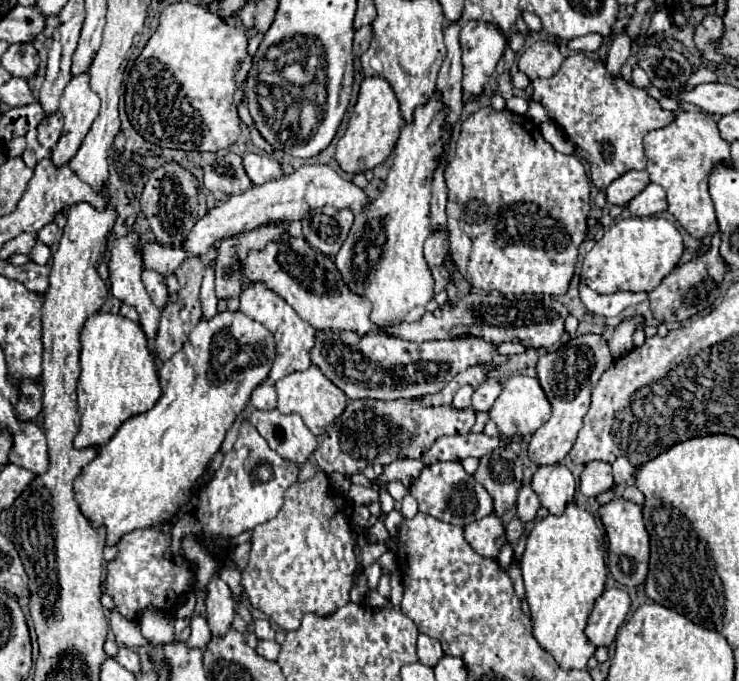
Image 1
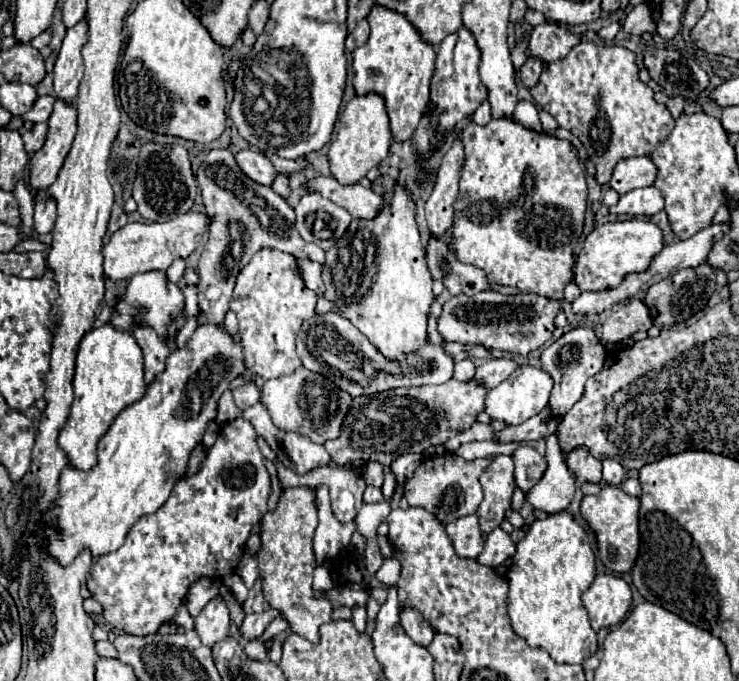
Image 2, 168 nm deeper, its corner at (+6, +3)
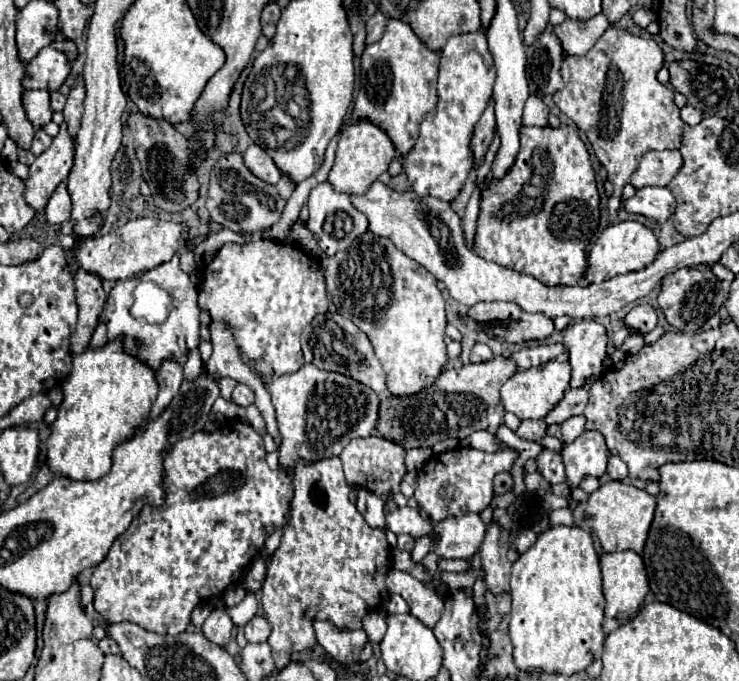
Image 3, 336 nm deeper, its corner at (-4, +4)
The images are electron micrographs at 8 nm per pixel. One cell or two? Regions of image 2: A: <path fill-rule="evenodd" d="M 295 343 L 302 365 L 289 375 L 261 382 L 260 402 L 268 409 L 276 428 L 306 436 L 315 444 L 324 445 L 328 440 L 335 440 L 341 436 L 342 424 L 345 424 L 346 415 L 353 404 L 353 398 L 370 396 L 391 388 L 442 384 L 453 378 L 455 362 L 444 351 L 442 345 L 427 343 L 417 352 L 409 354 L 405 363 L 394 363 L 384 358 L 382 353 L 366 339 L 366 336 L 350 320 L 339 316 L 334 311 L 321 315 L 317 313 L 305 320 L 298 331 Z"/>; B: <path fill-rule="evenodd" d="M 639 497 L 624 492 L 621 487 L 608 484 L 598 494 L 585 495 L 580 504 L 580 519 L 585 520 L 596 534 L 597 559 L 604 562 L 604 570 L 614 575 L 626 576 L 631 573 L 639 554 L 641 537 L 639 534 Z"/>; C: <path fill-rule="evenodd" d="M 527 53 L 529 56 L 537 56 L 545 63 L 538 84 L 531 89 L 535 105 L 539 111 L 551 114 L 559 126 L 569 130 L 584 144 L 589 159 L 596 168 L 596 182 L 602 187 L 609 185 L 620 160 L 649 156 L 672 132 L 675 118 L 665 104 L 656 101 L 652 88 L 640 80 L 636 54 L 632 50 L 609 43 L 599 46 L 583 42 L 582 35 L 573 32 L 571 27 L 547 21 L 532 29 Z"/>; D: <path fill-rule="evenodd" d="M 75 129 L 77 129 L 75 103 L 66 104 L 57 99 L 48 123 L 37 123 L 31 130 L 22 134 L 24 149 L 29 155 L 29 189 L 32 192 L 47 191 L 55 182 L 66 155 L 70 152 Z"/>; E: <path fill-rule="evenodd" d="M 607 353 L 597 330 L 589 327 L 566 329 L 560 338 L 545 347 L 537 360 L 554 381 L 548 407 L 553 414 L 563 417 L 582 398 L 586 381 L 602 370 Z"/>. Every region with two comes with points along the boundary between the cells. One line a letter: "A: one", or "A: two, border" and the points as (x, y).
A: two, border (302, 364), (307, 369), (321, 373), (331, 379), (352, 398)
B: one
C: two, border (581, 41), (564, 57), (545, 64)
D: two, border (47, 123), (43, 143), (33, 154), (29, 155)
E: one

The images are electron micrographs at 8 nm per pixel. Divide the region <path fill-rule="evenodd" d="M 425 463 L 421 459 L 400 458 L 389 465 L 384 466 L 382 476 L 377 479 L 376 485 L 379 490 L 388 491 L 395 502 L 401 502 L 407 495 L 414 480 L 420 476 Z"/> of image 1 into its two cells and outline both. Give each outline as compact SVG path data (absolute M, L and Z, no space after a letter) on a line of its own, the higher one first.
M400 458L384 466L382 476L377 479L376 485L381 482L398 481L404 487L410 488L414 480L420 476L425 463L421 459Z
M398 481L391 482L381 482L377 485L379 490L384 489L384 491L388 491L390 495L394 498L395 502L401 502L402 498L407 495L407 487L404 487L402 483Z

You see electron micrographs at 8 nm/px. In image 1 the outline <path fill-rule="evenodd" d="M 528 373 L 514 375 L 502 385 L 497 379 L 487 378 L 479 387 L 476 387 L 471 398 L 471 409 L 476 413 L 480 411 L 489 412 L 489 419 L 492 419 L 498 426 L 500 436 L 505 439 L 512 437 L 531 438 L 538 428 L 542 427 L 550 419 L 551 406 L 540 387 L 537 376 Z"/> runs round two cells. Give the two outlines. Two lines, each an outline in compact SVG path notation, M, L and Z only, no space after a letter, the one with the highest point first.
M528 373L514 375L506 380L503 385L501 384L502 391L489 411L489 419L496 423L500 436L505 439L509 440L512 437L529 439L538 428L550 419L551 406L548 398L540 387L537 376L531 374L532 377L526 377L529 375Z
M487 378L474 390L471 398L471 409L476 413L489 412L501 391L502 386L497 379Z

